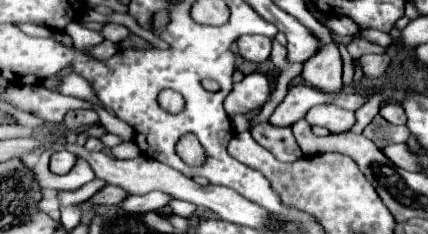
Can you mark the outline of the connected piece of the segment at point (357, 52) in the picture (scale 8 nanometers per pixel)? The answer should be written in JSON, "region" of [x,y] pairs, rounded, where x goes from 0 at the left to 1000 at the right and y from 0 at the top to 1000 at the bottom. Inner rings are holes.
{"region":[[[827,167],[813,192],[813,226],[822,235],[822,252],[836,252],[855,226],[902,226],[902,201],[888,201],[879,184],[864,184],[864,175],[850,175],[850,167]]]}

